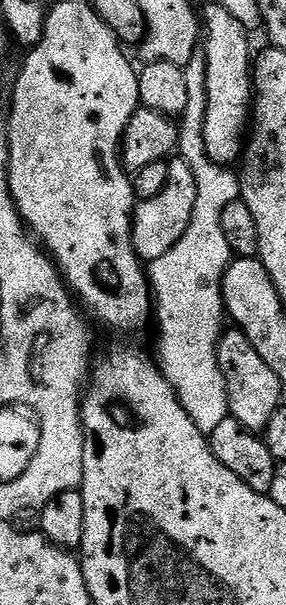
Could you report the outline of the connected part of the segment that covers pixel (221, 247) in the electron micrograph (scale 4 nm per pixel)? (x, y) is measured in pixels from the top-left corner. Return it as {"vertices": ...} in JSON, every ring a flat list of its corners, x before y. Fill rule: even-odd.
{"vertices":[[197,53,186,64,186,109,178,123,179,158,185,159,198,185,198,201,194,203,194,217,182,241,147,264,146,274,154,300,154,327,156,323,156,351,154,358,160,372,166,377,186,413,202,432,212,432,219,423,229,418,228,390,218,365,216,347,226,330,224,309,224,274,234,258,230,244,222,233,222,213,230,201,240,198,240,180,235,170,208,158,204,144,206,97,206,64,203,54],[204,407,212,407,213,415,204,420]]}

